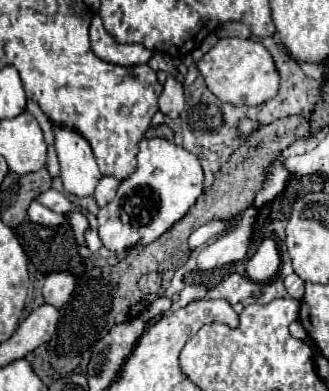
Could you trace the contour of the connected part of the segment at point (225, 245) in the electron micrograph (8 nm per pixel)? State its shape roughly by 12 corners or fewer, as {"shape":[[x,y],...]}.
{"shape":[[254,207],[242,213],[236,231],[206,245],[198,267],[214,269],[246,261],[252,237]]}

